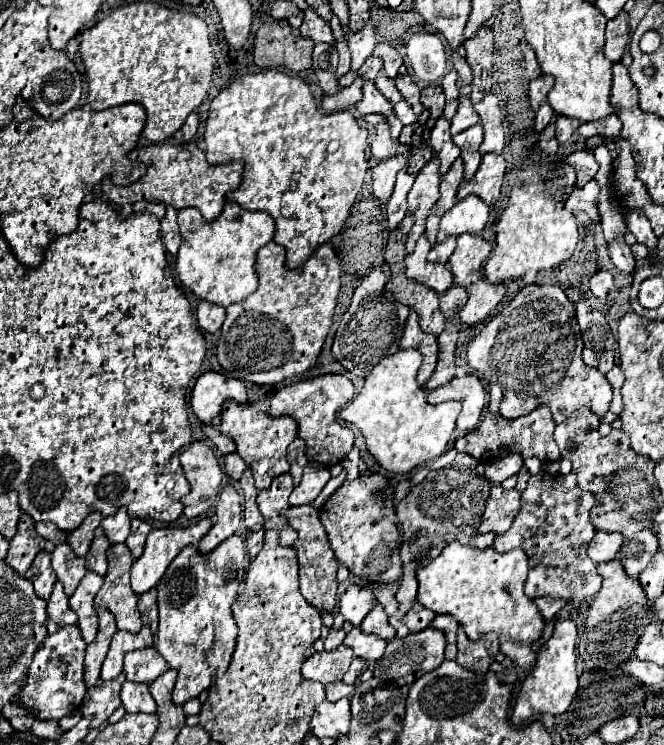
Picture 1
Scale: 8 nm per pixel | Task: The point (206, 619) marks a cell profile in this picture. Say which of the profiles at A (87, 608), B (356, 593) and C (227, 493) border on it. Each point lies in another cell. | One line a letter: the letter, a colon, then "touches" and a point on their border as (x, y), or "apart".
A: apart
B: apart
C: touches (215, 547)

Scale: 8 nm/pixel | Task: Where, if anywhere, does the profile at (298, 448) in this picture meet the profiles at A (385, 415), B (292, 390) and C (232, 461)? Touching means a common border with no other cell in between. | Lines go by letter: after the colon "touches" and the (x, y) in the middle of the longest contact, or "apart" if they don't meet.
A: apart
B: touches (305, 446)
C: apart

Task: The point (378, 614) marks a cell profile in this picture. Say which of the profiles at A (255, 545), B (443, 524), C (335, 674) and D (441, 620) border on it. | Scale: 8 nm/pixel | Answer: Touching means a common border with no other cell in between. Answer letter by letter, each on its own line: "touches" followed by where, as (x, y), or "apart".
A: apart
B: touches (392, 626)
C: apart
D: apart

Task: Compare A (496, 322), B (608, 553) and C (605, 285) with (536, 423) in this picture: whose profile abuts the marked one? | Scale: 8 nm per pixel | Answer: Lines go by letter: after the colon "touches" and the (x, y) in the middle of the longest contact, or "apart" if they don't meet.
A: touches (527, 413)
B: apart
C: apart

